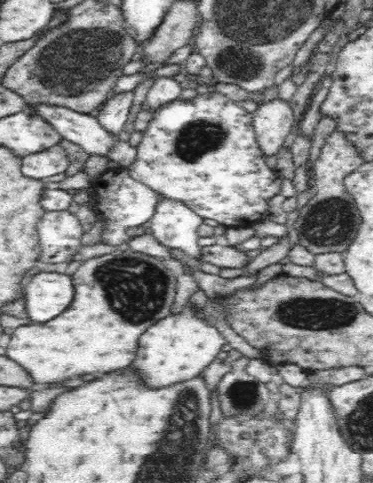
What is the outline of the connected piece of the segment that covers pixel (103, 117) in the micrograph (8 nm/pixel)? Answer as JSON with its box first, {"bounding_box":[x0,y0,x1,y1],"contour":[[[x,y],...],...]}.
{"bounding_box":[96,90,135,134],"contour":[[[134,90],[116,93],[104,102],[96,115],[103,127],[115,134],[121,132],[125,121],[129,119],[129,111],[133,107],[133,99],[135,99],[133,93]]]}

